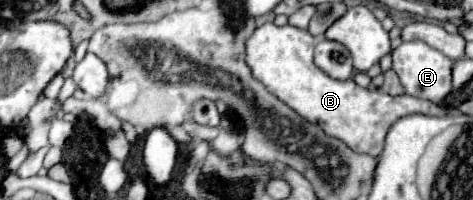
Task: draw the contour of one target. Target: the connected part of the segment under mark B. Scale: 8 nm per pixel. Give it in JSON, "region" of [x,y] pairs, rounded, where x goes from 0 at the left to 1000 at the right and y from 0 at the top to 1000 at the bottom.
{"region":[[[562,110],[545,130],[537,170],[524,190],[520,310],[533,350],[533,380],[545,390],[579,480],[588,480],[643,600],[672,620],[693,680],[723,700],[748,760],[803,780],[825,630],[854,580],[939,580],[939,540],[922,530],[909,500],[875,490],[863,470],[833,490],[803,450],[761,440],[757,420],[748,420],[748,400],[723,410],[698,390],[660,310],[660,240],[668,230],[668,210],[668,180],[626,130],[584,130],[575,110]]]}

